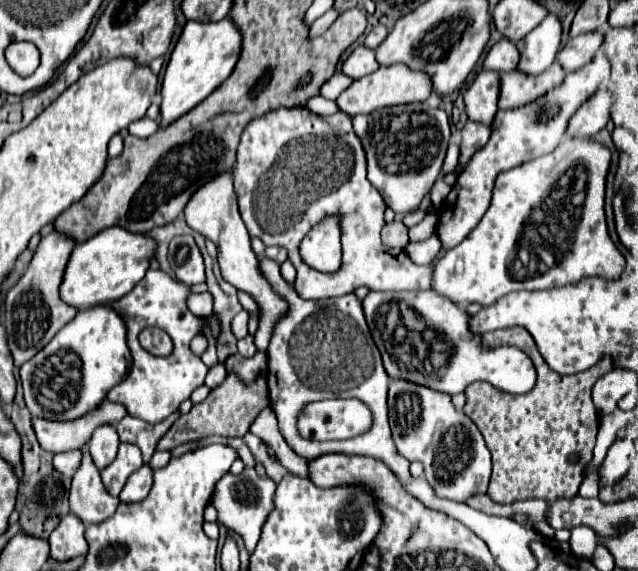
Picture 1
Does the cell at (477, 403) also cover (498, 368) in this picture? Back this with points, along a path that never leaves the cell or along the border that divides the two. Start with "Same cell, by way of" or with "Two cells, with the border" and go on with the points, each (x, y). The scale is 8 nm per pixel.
Two cells, with the border (465, 393), (466, 388), (470, 384), (479, 381), (490, 383), (495, 389), (502, 390), (503, 393), (508, 394), (520, 395), (530, 393), (531, 391)

